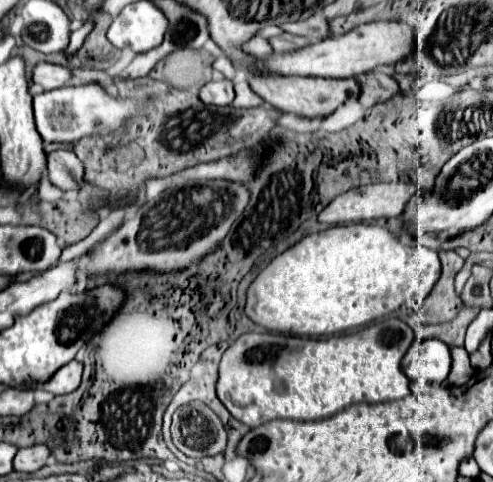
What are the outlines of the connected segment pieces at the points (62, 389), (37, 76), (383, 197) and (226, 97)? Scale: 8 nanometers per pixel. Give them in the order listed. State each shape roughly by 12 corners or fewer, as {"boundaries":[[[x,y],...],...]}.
{"boundaries":[[[70,361],[46,383],[32,387],[52,395],[72,393],[80,385],[82,363]],[[38,63],[32,81],[46,91],[70,81],[70,69],[52,63]],[[374,183],[338,195],[318,215],[342,225],[400,217],[414,183]],[[208,81],[200,99],[208,105],[230,105],[232,81]]]}

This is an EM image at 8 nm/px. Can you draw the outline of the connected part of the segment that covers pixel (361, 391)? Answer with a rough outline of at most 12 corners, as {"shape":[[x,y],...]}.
{"shape":[[414,331],[244,333],[216,391],[248,427],[406,397]]}

